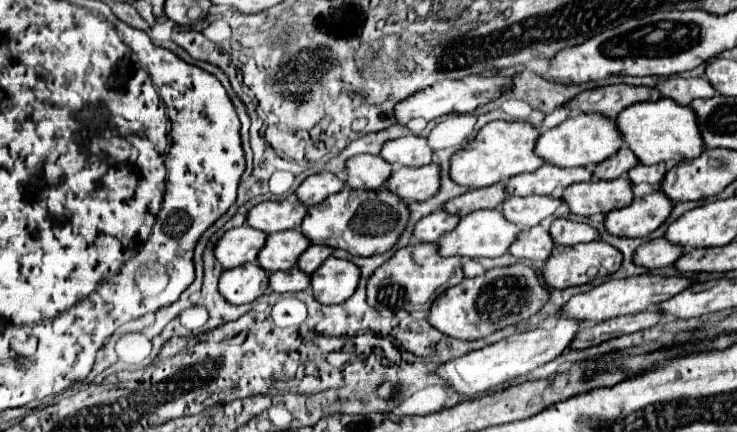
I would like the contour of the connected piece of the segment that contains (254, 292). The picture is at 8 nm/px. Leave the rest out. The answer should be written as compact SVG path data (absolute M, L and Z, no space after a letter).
M257 263L227 269L219 277L219 293L233 305L251 303L267 291L269 275Z

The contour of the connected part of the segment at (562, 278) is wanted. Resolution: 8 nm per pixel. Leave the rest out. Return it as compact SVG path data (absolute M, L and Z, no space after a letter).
M603 241L579 243L575 247L555 247L551 253L551 259L547 259L541 267L541 277L543 277L543 283L547 283L549 287L555 287L555 289L585 285L597 277L607 277L607 275L615 273L621 265L621 259L623 259L621 253Z

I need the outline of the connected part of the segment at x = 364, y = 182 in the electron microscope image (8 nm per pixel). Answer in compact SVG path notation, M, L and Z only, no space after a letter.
M355 155L345 163L347 179L345 185L351 189L379 189L391 175L391 165L387 165L379 155Z

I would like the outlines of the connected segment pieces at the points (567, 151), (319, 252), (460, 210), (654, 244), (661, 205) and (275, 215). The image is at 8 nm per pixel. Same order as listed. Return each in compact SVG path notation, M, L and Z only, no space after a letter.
M579 113L573 115L569 119L565 119L563 123L559 123L557 127L545 131L535 145L537 155L551 165L557 167L589 167L589 165L597 165L601 161L605 161L607 157L615 155L615 151L619 151L623 139L619 129L615 127L615 121L601 117L601 115L593 115L593 113Z
M311 245L311 247L307 247L307 251L303 251L303 255L299 255L297 267L299 267L303 273L311 275L311 273L331 255L331 251L333 251L333 249L323 247L323 245Z
M495 183L491 187L467 191L465 195L449 199L441 209L449 211L453 215L467 215L467 213L477 211L477 209L495 209L495 207L499 207L503 203L505 195L507 195L505 185Z
M649 239L645 243L641 243L635 249L635 265L647 267L647 269L659 269L659 267L669 267L675 263L675 259L679 259L681 247L667 243L667 239Z
M661 191L633 199L623 209L609 211L605 215L605 229L615 237L647 237L653 233L671 213L673 203Z
M285 197L281 201L257 203L247 213L247 225L265 231L269 235L287 229L299 229L305 215L307 215L307 207L299 199Z

